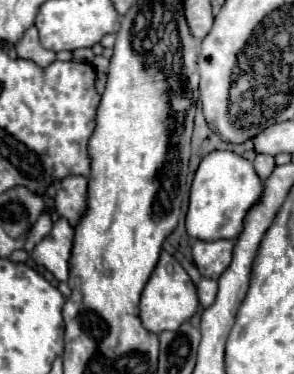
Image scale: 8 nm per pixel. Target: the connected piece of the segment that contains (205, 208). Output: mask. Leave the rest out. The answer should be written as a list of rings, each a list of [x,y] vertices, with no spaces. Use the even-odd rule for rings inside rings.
[[[234,151],[208,153],[196,173],[190,187],[190,205],[186,213],[186,231],[200,241],[236,239],[242,231],[242,219],[246,211],[258,201],[262,193],[262,181],[256,175],[250,161]]]

